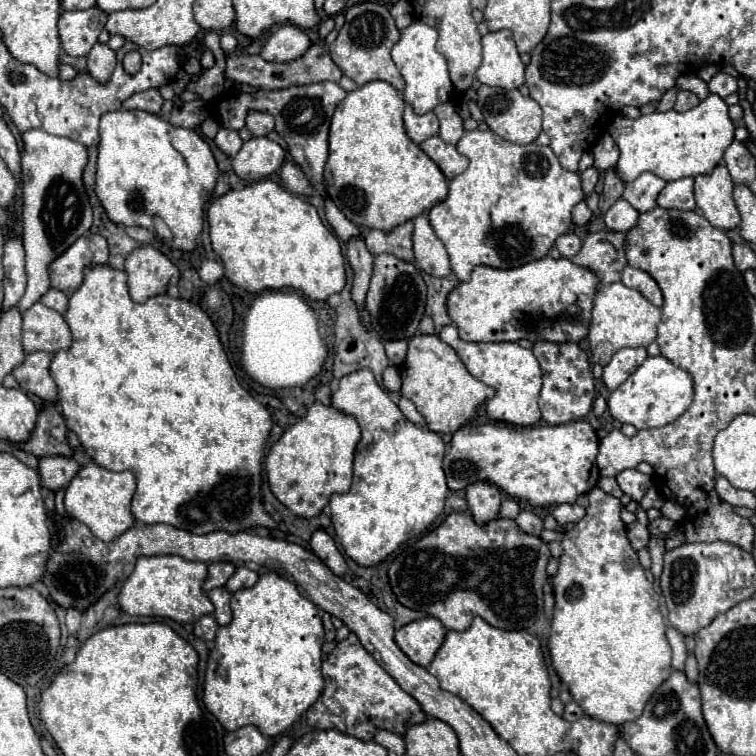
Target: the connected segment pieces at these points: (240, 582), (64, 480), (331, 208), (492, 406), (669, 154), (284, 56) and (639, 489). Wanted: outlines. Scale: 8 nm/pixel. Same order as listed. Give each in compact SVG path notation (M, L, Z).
M238 567L236 573L228 579L226 587L234 593L234 591L240 591L244 587L252 587L256 581L258 581L258 573L256 571L250 571L246 567Z
M42 457L38 471L42 477L42 485L58 491L72 481L72 477L80 471L80 465L68 457Z
M326 201L326 219L328 223L332 225L332 229L336 231L336 235L348 243L352 237L360 237L360 229L356 225L352 225L340 211L338 207L332 203L332 201Z
M446 325L440 331L440 339L458 353L460 361L476 379L480 379L496 391L494 397L484 403L484 411L490 421L502 421L508 425L524 427L536 425L542 419L538 409L542 371L530 349L524 349L518 343L466 343L460 341L458 329L454 325Z
M714 93L686 113L670 109L664 113L656 111L650 115L640 115L638 119L616 117L609 129L620 147L616 173L624 183L634 181L644 171L652 171L664 181L708 175L722 161L724 149L728 149L728 145L734 141L734 131L736 125L728 115L728 105Z
M280 25L266 41L266 45L262 49L262 57L266 61L284 63L284 61L292 61L292 59L304 55L308 47L310 47L310 39L300 27Z
M626 469L616 475L616 481L620 489L630 495L634 501L642 501L646 491L652 487L652 477L636 471L636 469Z

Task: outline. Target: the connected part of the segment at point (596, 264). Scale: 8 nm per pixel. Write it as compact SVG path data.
M604 231L588 235L582 249L572 257L572 263L590 269L598 277L600 287L620 281L622 269L626 267L624 233Z

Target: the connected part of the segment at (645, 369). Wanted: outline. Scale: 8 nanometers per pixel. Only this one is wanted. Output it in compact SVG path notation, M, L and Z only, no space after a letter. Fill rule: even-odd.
M646 357L646 361L616 389L608 399L608 411L620 423L630 423L636 429L664 427L680 417L692 403L694 381L692 375L676 367L666 357Z

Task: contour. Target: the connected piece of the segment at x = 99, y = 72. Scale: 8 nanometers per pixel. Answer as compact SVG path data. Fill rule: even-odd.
M96 43L92 47L92 51L88 53L86 69L90 71L90 75L94 79L98 79L100 83L106 83L114 71L114 67L116 67L116 53L108 45Z

